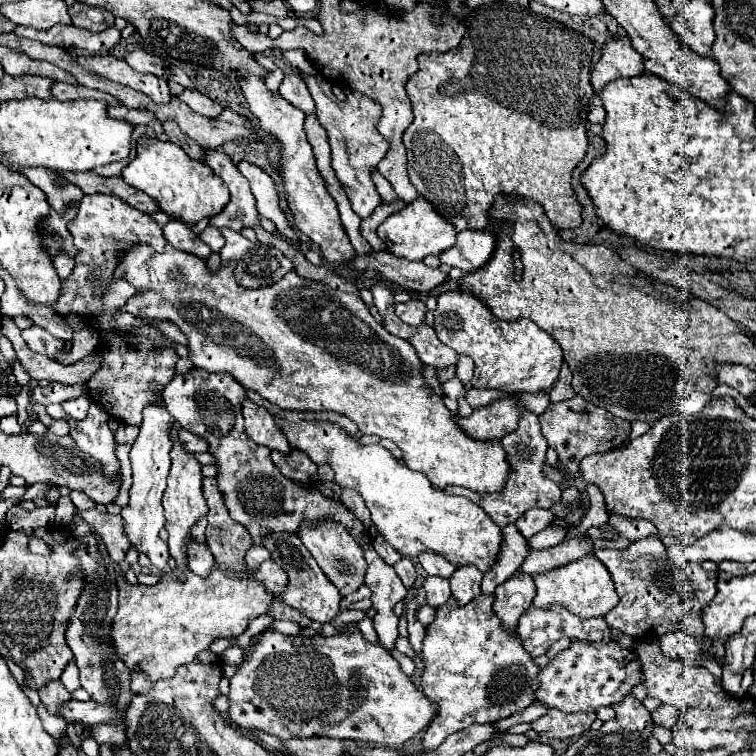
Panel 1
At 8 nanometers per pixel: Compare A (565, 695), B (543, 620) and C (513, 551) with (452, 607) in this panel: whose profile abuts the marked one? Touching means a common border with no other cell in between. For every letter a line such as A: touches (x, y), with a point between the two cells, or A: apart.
A: touches (537, 684)
B: touches (522, 645)
C: touches (487, 594)

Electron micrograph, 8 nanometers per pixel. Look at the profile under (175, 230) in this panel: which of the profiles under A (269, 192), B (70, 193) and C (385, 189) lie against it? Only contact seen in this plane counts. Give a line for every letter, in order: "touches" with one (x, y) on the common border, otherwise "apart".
A: apart
B: apart
C: apart

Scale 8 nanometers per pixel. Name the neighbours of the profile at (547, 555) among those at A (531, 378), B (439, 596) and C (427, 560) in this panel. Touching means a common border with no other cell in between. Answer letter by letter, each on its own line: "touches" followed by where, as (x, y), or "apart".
A: apart
B: apart
C: apart

